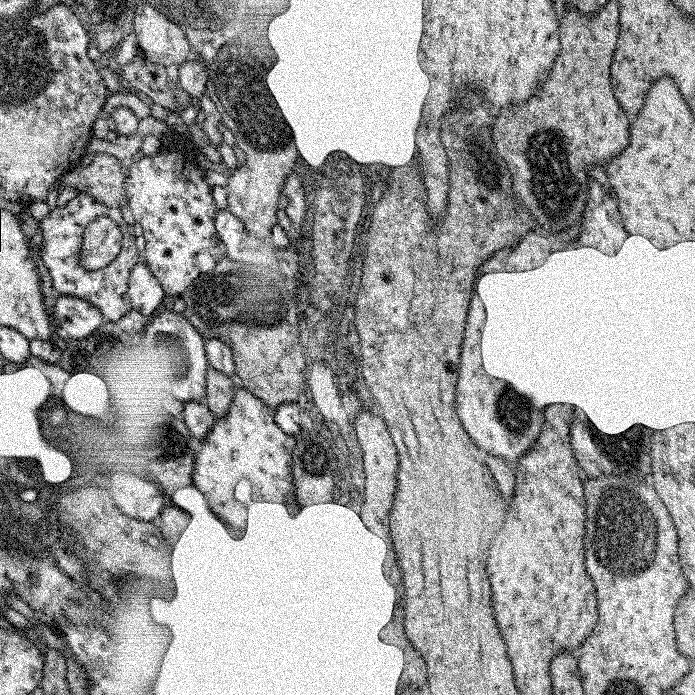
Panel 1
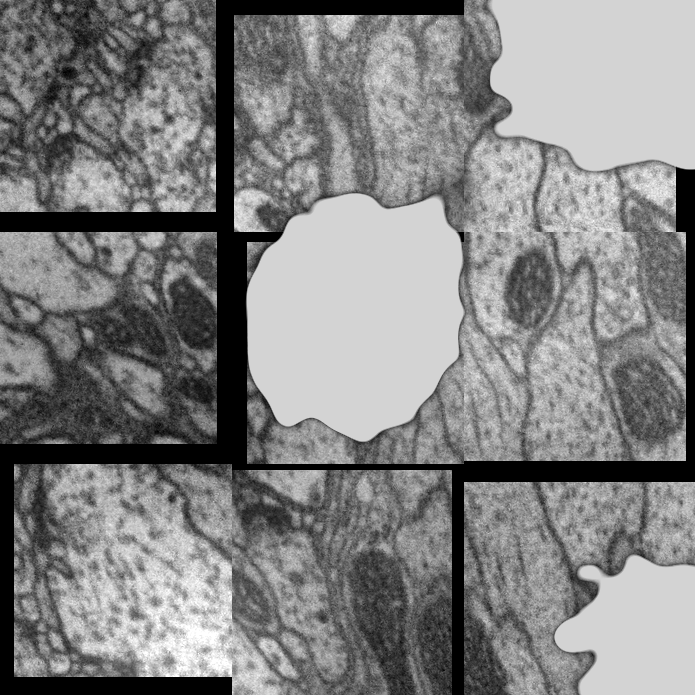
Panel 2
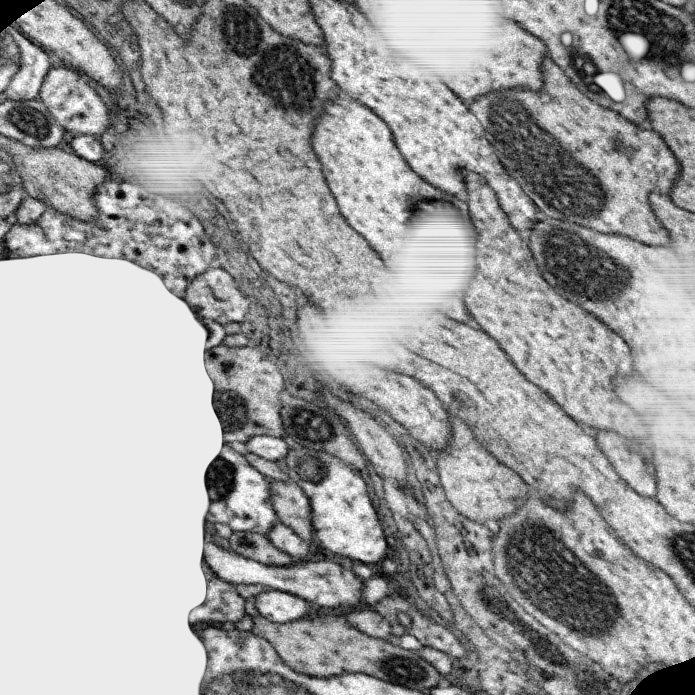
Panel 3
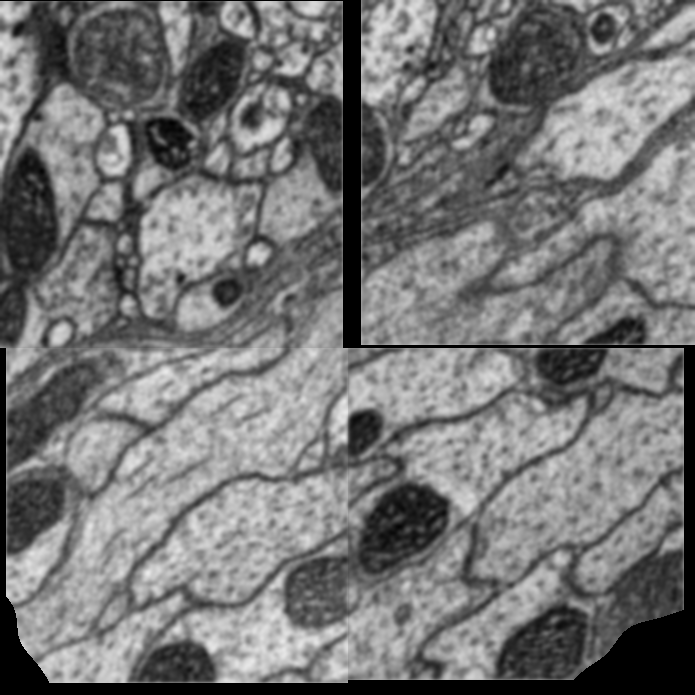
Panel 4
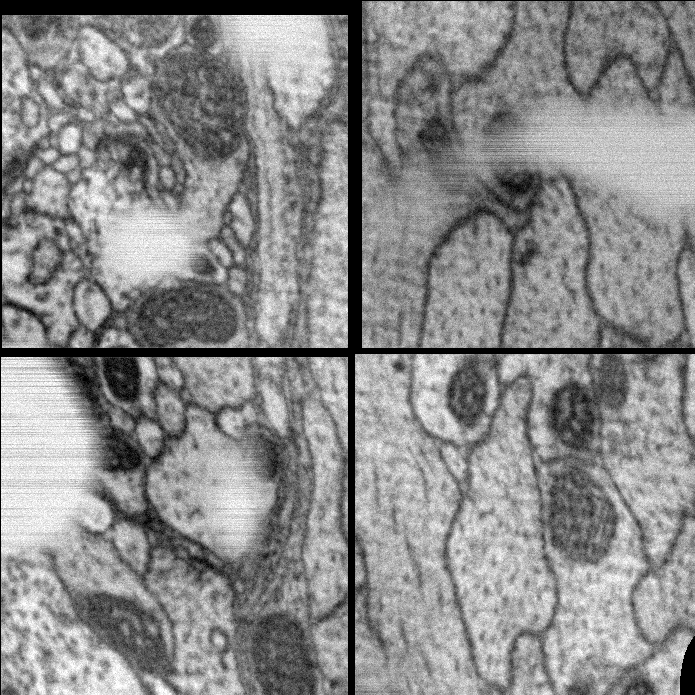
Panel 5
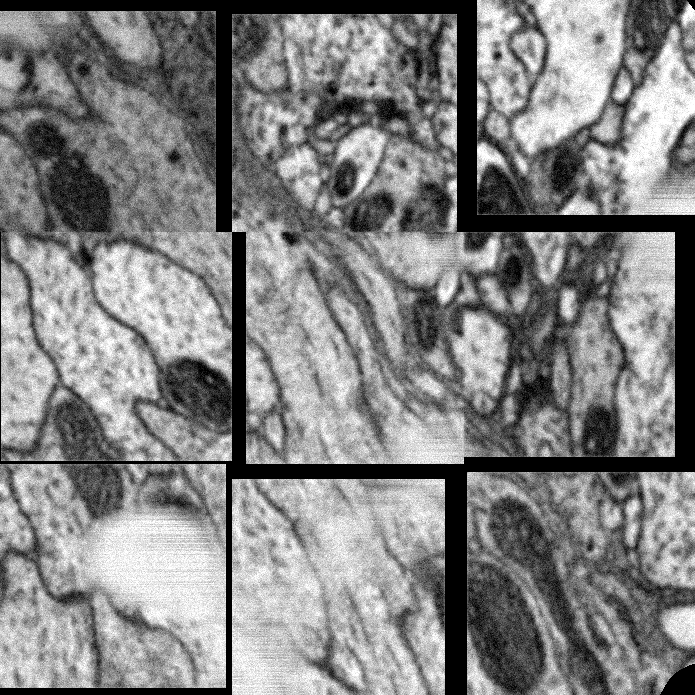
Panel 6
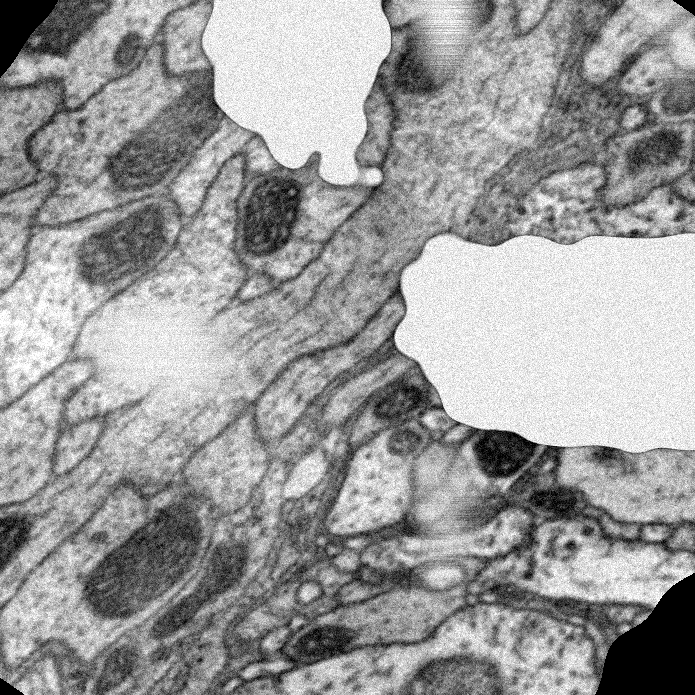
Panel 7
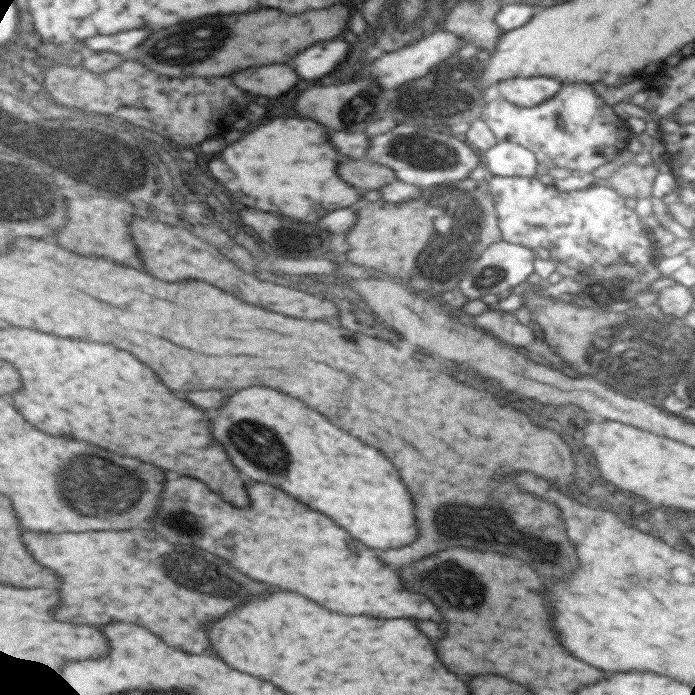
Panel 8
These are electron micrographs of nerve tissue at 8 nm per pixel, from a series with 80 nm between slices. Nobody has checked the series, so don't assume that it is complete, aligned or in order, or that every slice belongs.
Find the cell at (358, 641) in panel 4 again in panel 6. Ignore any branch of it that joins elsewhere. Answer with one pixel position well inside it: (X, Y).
(80, 498)

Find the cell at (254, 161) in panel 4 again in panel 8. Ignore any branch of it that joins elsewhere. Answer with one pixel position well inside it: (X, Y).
(366, 176)

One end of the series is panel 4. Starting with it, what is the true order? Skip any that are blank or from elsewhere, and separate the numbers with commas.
4, 1, 5, 8, 2, 6, 7, 3

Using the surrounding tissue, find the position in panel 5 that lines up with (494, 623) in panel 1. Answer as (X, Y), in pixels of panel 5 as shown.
(455, 622)

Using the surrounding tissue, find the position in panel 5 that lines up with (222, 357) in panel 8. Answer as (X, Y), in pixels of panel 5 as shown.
(406, 456)

